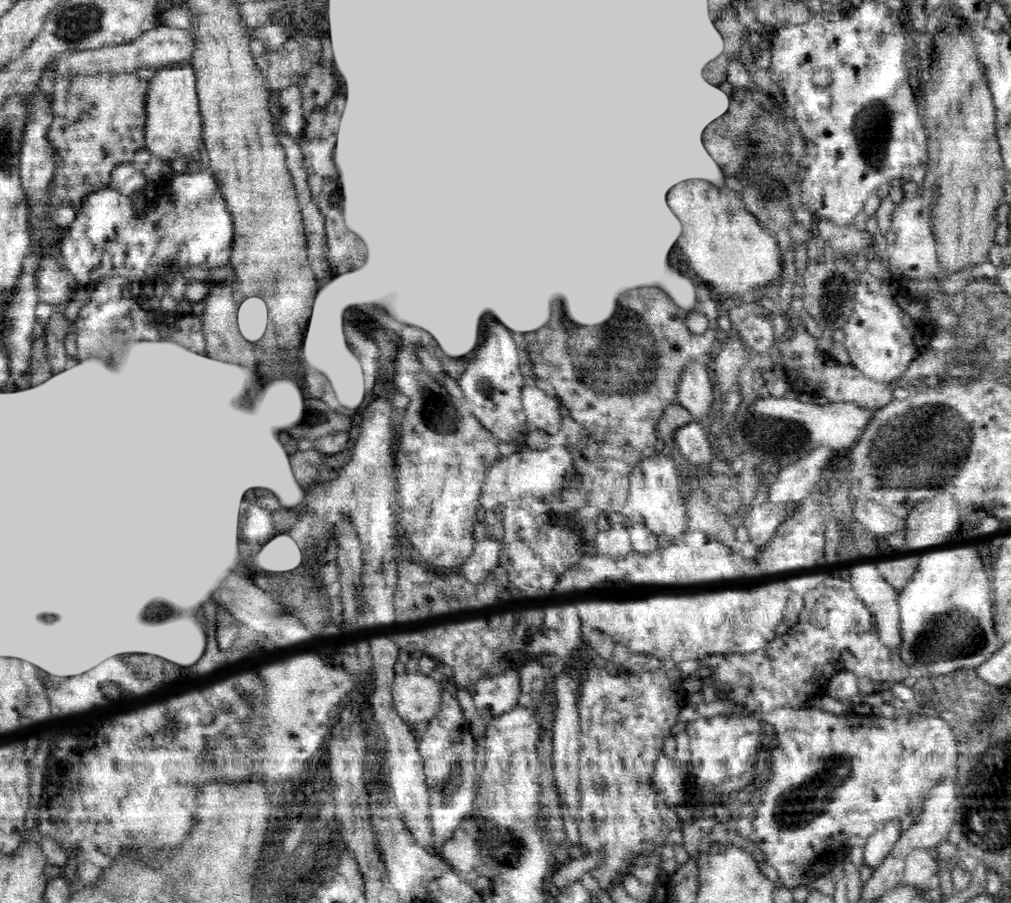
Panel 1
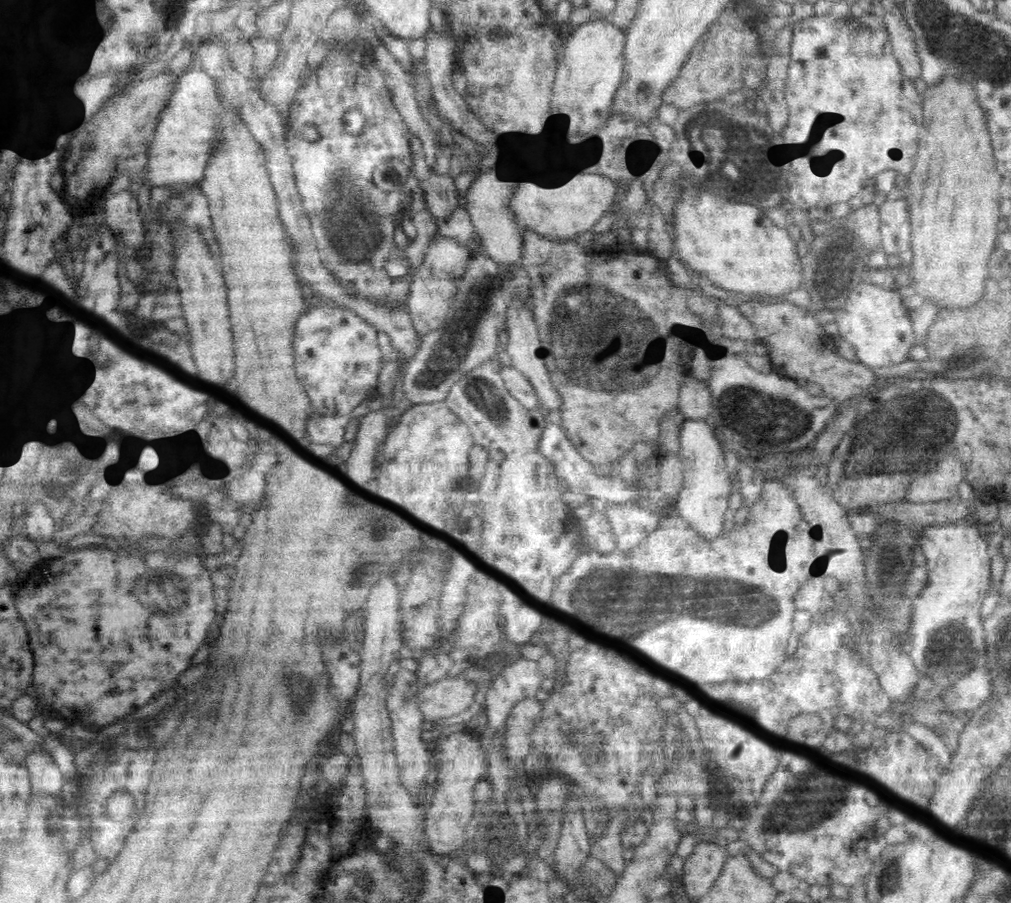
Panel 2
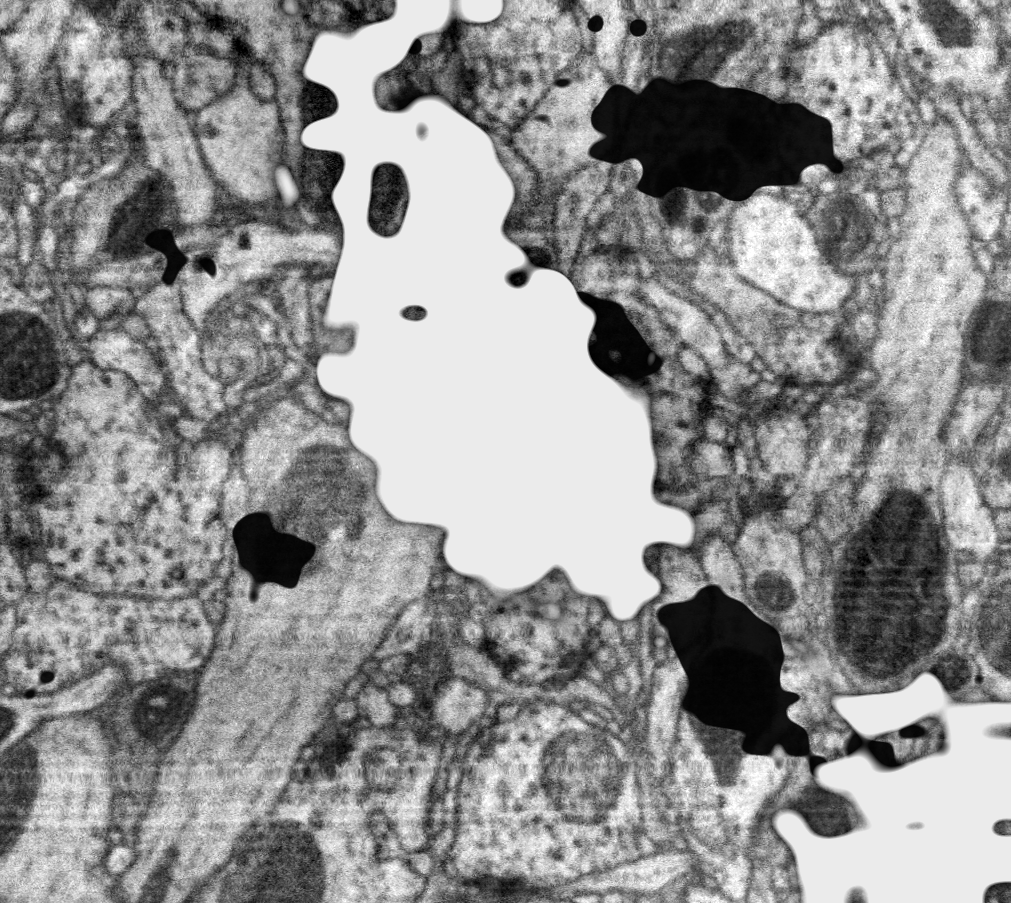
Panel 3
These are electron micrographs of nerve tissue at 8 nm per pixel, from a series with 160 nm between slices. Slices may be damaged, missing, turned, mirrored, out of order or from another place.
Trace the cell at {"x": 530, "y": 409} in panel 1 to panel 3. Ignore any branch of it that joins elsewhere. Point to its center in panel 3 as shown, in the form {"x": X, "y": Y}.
{"x": 251, "y": 252}

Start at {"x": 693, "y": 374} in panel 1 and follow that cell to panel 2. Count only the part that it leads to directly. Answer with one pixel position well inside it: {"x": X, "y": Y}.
{"x": 695, "y": 401}

